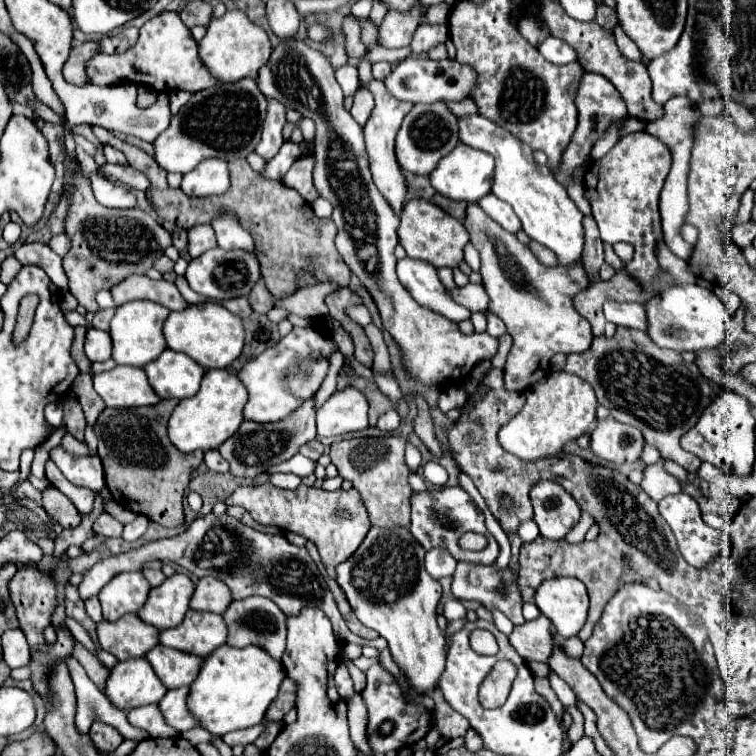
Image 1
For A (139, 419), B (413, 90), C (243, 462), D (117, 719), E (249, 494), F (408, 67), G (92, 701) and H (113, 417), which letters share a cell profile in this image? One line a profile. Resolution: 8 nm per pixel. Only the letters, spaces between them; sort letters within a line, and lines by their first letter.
A H
B F
C
D G
E

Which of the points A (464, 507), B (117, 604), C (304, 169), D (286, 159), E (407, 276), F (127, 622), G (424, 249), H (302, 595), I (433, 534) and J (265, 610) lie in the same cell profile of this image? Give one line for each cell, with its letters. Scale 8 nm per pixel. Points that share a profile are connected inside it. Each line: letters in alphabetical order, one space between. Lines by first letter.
A I
B
C
D
E
F
G
H
J

